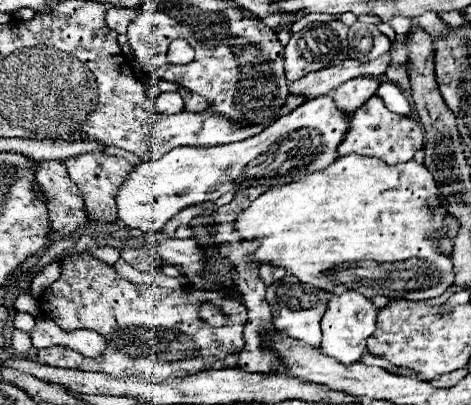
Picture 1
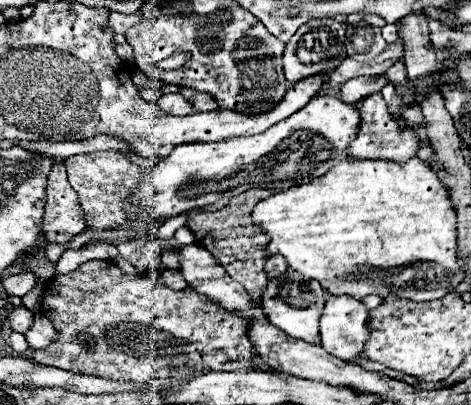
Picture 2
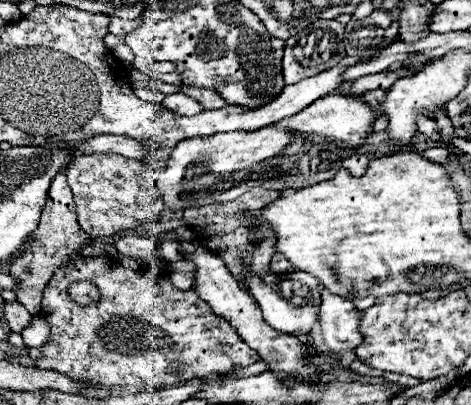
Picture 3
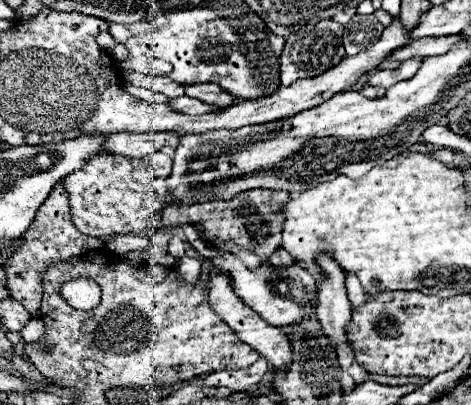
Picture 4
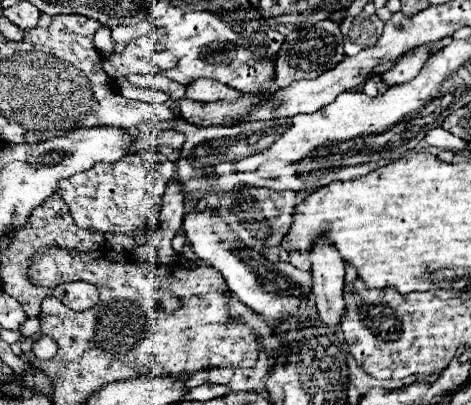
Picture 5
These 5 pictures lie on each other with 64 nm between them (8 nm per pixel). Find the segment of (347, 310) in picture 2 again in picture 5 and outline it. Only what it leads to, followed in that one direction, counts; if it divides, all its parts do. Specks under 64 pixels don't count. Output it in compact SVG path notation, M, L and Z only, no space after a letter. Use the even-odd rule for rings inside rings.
M318 240L310 252L312 292L320 320L336 330L344 318L344 260L328 240Z

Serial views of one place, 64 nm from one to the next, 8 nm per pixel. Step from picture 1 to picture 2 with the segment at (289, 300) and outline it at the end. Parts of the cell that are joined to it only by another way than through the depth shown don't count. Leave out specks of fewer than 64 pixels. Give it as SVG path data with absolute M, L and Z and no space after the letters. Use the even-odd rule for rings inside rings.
M286 272L284 276L280 276L276 280L268 280L266 292L262 296L262 304L264 304L266 318L274 326L284 330L288 336L300 338L310 344L314 344L316 338L320 336L318 322L320 322L320 316L324 310L324 290L320 288L318 282L308 282L308 280L302 280L296 272L294 274Z

